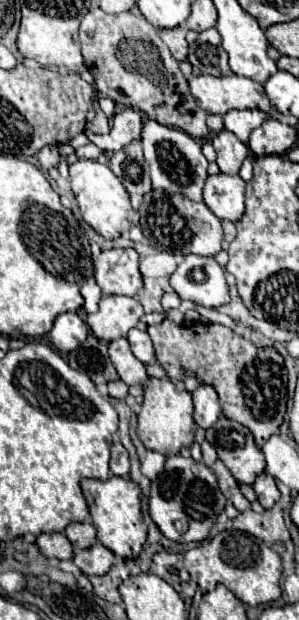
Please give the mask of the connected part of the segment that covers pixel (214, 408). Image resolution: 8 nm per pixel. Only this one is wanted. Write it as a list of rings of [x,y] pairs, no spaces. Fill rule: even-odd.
[[[199,385],[193,391],[193,405],[195,405],[193,419],[199,427],[209,429],[211,425],[215,425],[215,421],[221,415],[221,405],[215,389],[211,389],[209,385]]]

